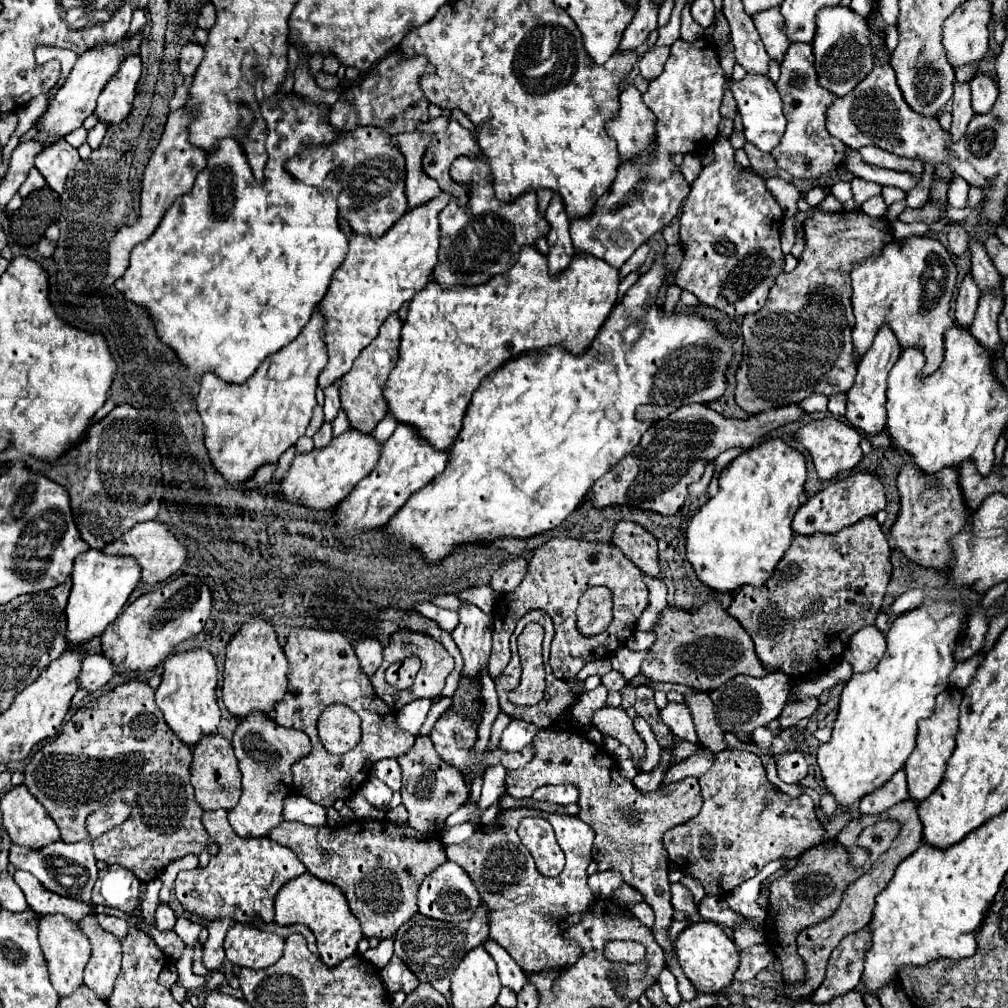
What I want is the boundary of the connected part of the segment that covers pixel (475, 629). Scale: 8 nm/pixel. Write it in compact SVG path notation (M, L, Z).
M463 604L459 610L459 626L453 630L453 640L463 656L461 678L479 680L491 652L491 616L481 612L477 606Z

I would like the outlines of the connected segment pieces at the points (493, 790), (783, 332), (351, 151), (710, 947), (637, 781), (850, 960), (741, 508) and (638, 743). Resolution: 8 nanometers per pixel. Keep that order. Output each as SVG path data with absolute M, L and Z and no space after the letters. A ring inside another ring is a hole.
M503 766L489 768L483 776L483 792L481 792L481 800L479 800L479 814L485 812L503 792L505 792L505 768Z
M815 210L805 222L803 222L803 230L805 230L805 250L803 250L803 256L797 264L797 268L789 274L779 274L771 292L769 292L769 298L767 298L767 304L763 310L759 310L757 314L749 314L743 318L741 322L741 334L743 334L743 360L735 372L735 378L737 378L737 386L735 386L735 402L747 412L747 414L759 414L759 412L765 412L769 408L777 408L777 406L785 406L785 404L797 404L801 402L803 398L811 396L811 394L825 394L825 396L831 396L831 394L841 394L841 392L847 392L853 382L855 382L855 372L857 372L857 364L855 360L851 358L853 356L853 340L851 340L851 330L855 326L855 320L853 320L853 308L851 308L851 268L867 258L871 258L875 254L875 250L883 250L887 242L893 240L893 228L891 228L891 222L887 218L871 218L863 212L837 212L837 214L829 214L829 212L823 212L823 210Z
M355 128L355 132L343 134L331 144L303 150L299 156L287 160L285 168L295 180L315 188L321 188L327 174L339 170L339 214L347 220L353 234L379 238L407 212L405 160L399 148L391 144L389 132L383 132L383 128Z
M695 922L687 926L675 940L675 954L685 976L691 980L697 992L721 992L733 982L733 974L739 968L739 950L735 942L719 924L713 922Z
M661 750L661 762L659 762L659 768L657 768L657 770L653 770L653 772L649 772L649 774L637 774L637 776L633 778L635 790L637 790L637 792L641 792L641 794L653 792L653 790L661 784L661 780L663 780L663 776L665 776L665 772L669 770L669 762L671 762L671 752Z
M867 928L843 938L829 958L823 984L811 994L809 1000L823 1004L851 992L859 984L863 972L863 954L867 952L869 944L871 932Z
M769 440L753 450L745 450L727 466L719 478L719 492L699 508L685 532L687 562L693 566L701 584L713 592L737 592L745 584L759 588L771 578L777 562L791 546L791 520L801 506L799 496L803 494L805 476L807 470L803 454L787 446L783 440Z
M603 706L603 708L595 710L593 716L591 716L591 724L601 734L617 738L621 744L627 744L631 748L631 752L633 752L633 764L635 764L635 768L639 766L639 760L643 758L643 752L645 752L645 742L635 732L633 722L631 722L631 718L627 716L627 712L623 708Z

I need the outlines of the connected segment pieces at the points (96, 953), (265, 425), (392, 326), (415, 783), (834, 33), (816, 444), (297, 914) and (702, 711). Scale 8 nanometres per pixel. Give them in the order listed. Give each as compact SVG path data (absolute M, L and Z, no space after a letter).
M95 914L85 916L79 922L79 928L93 946L91 958L85 966L85 986L91 988L101 1000L107 1000L121 968L121 942L117 936L99 926Z
M315 310L303 332L287 348L271 354L247 384L225 384L213 374L203 376L201 390L195 398L197 412L203 422L209 460L227 484L245 482L261 466L275 464L305 434L317 404L317 376L327 364L327 350L321 336L323 318Z
M391 314L377 338L361 350L359 358L353 362L353 368L339 380L339 398L341 398L341 408L347 414L347 420L351 428L361 430L363 434L369 434L387 414L387 404L383 402L383 388L387 382L387 374L395 368L397 364L397 352L399 352L399 342L401 342L401 326L403 322L399 320L397 314Z
M429 736L417 738L413 748L407 754L399 756L397 762L403 770L401 804L409 812L407 824L419 832L441 832L445 826L443 820L449 818L449 814L453 814L457 808L461 808L465 804L465 800L469 798L469 788L465 786L461 772L455 770L453 766L445 764L435 754L435 748L433 748Z
M831 6L823 8L817 14L817 32L813 46L815 70L819 74L819 86L827 88L827 92L835 96L849 94L873 68L873 54L869 46L869 28L867 20L847 6Z
M825 416L819 420L811 420L809 424L805 424L803 428L799 428L795 432L795 440L801 442L803 448L811 454L819 480L831 480L833 476L837 476L841 472L853 470L861 462L861 456L863 456L863 452L859 448L859 442L861 442L859 432L853 426L841 422L839 418Z
M309 872L301 874L299 878L289 880L275 896L275 924L291 926L291 924L305 924L317 940L317 950L325 966L337 966L347 956L357 952L357 944L363 938L359 920L351 914L343 892L319 878L311 876Z
M693 692L687 694L687 706L693 712L693 720L695 720L695 728L697 728L697 736L699 742L709 748L713 754L719 754L727 748L725 742L725 732L719 728L717 720L715 720L715 712L713 712L713 704L707 692Z

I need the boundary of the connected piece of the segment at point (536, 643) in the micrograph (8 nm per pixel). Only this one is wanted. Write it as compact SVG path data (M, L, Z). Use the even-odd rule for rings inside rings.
M527 624L519 636L519 656L521 656L521 680L509 700L515 704L535 704L535 698L543 698L545 692L545 670L541 660L543 628L539 624Z

